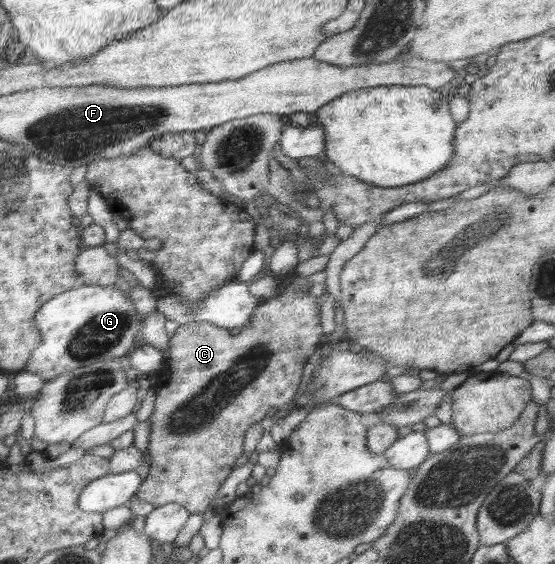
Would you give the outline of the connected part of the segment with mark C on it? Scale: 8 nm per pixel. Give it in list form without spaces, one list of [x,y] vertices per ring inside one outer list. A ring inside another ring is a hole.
[[[284,284],[283,289],[279,291],[277,296],[273,296],[273,298],[269,300],[261,299],[259,306],[257,306],[257,311],[253,312],[251,320],[233,335],[229,333],[228,329],[209,322],[185,323],[177,328],[177,333],[175,333],[169,341],[170,355],[163,362],[163,368],[159,376],[160,381],[155,386],[157,400],[154,404],[153,413],[147,419],[147,422],[151,425],[148,453],[152,458],[152,463],[149,474],[142,480],[141,485],[137,490],[139,501],[152,503],[154,506],[162,506],[168,503],[177,502],[185,507],[190,514],[202,514],[207,507],[213,506],[215,495],[217,495],[219,487],[223,485],[223,482],[235,467],[237,458],[243,454],[243,441],[247,429],[249,429],[253,423],[260,422],[262,418],[265,418],[270,409],[280,410],[287,408],[294,400],[299,383],[301,383],[303,366],[315,351],[317,343],[320,342],[320,338],[325,335],[323,333],[323,328],[320,327],[320,305],[317,301],[318,298],[315,298],[315,296],[311,295],[309,292],[303,292],[303,287],[297,288],[289,286],[289,288],[286,289]],[[221,413],[233,419],[233,423],[229,423],[227,429],[239,429],[239,431],[213,431],[213,421],[215,421],[215,417],[221,415]]]

